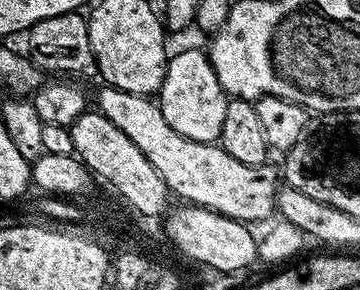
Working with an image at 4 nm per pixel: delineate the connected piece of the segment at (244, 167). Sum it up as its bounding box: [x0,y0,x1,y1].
[97,84,280,223]

